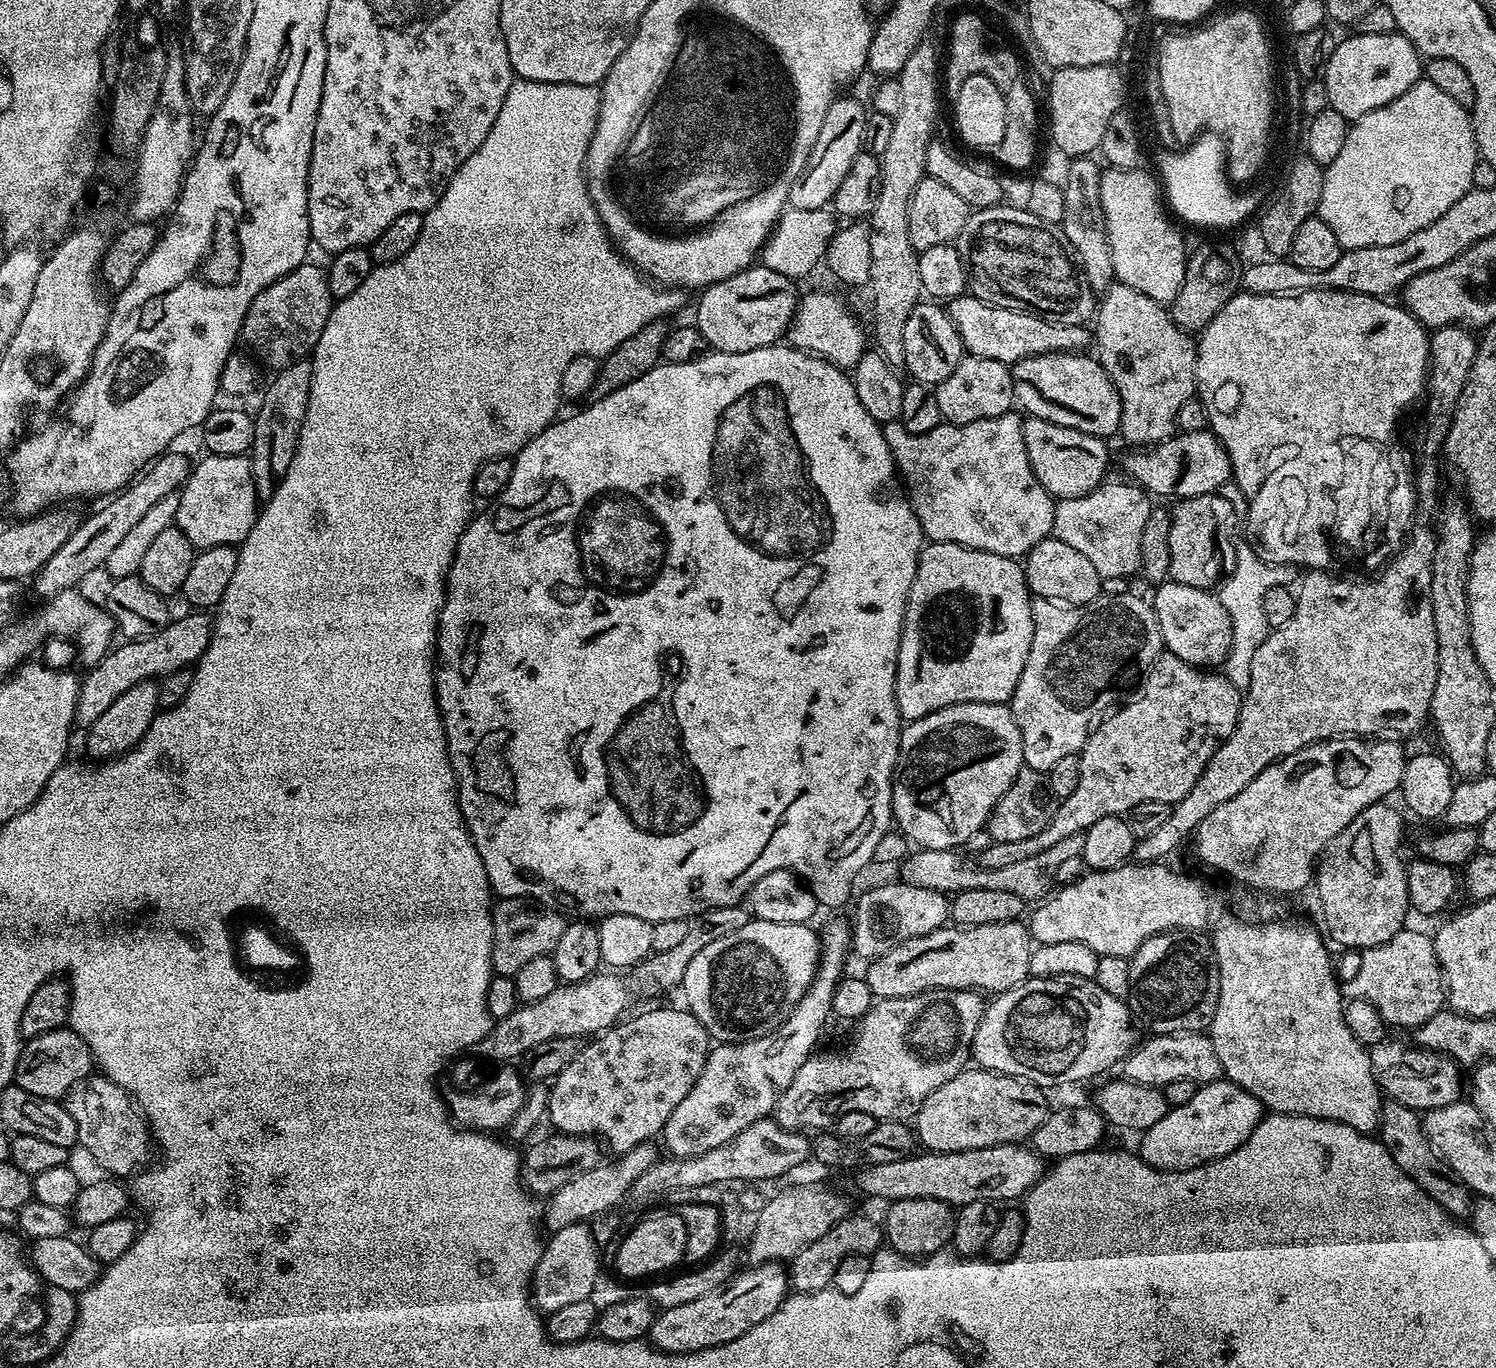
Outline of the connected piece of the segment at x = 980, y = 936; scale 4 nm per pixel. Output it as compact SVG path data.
M1020 920L1010 922L990 922L986 926L945 926L930 934L922 934L922 938L910 938L898 946L894 946L886 954L877 956L867 965L866 979L873 997L889 1000L913 996L919 992L934 992L937 988L953 988L954 990L979 990L984 994L999 994L1018 986L1029 979L1030 954L1034 947L1032 933L1027 923Z

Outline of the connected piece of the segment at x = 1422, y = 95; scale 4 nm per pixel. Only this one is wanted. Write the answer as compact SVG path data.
M1421 78L1406 94L1349 127L1338 158L1324 168L1318 215L1334 230L1341 249L1394 246L1394 242L1402 242L1442 218L1458 198L1467 194L1472 188L1477 159L1476 135L1469 109L1458 106L1450 94Z

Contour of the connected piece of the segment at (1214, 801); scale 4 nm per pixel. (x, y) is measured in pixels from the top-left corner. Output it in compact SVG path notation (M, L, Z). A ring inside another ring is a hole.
M1417 523L1411 529L1406 543L1395 557L1388 561L1386 567L1379 573L1381 576L1377 580L1343 580L1340 576L1331 576L1328 570L1308 570L1303 573L1296 592L1294 618L1290 618L1290 622L1286 622L1281 628L1271 629L1268 637L1262 642L1262 646L1258 646L1258 650L1254 654L1254 662L1250 662L1250 686L1243 689L1235 730L1230 734L1230 738L1224 742L1224 745L1212 755L1206 770L1202 770L1198 782L1194 782L1190 794L1186 794L1186 798L1182 798L1172 805L1172 813L1170 818L1166 818L1166 823L1159 830L1153 830L1152 833L1137 839L1134 856L1139 863L1151 864L1167 861L1169 859L1167 856L1187 836L1189 839L1195 833L1196 827L1203 822L1206 814L1210 814L1210 810L1218 810L1218 806L1222 806L1222 802L1230 802L1230 798L1234 798L1234 794L1246 790L1246 786L1250 786L1250 782L1254 782L1254 778L1258 778L1258 774L1262 770L1266 770L1266 766L1278 762L1283 756L1294 754L1311 744L1319 744L1322 740L1334 740L1345 736L1405 738L1404 736L1410 735L1411 732L1418 731L1423 726L1424 720L1426 724L1432 710L1434 682L1438 678L1438 634L1434 634L1434 606L1430 602L1430 574L1434 562L1434 550L1436 549L1436 533L1429 525L1427 528L1426 525L1419 524Z

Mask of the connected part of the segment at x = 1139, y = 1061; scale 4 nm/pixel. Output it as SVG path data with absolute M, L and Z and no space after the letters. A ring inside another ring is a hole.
M1176 1033L1170 1036L1152 1036L1148 1041L1139 1043L1136 1048L1132 1050L1125 1057L1122 1064L1124 1068L1123 1075L1132 1081L1138 1081L1140 1084L1150 1085L1152 1087L1163 1088L1170 1082L1177 1081L1178 1078L1189 1078L1189 1080L1197 1084L1208 1084L1210 1081L1216 1081L1223 1077L1223 1068L1218 1059L1218 1054L1214 1051L1213 1042L1209 1035L1205 1033Z

